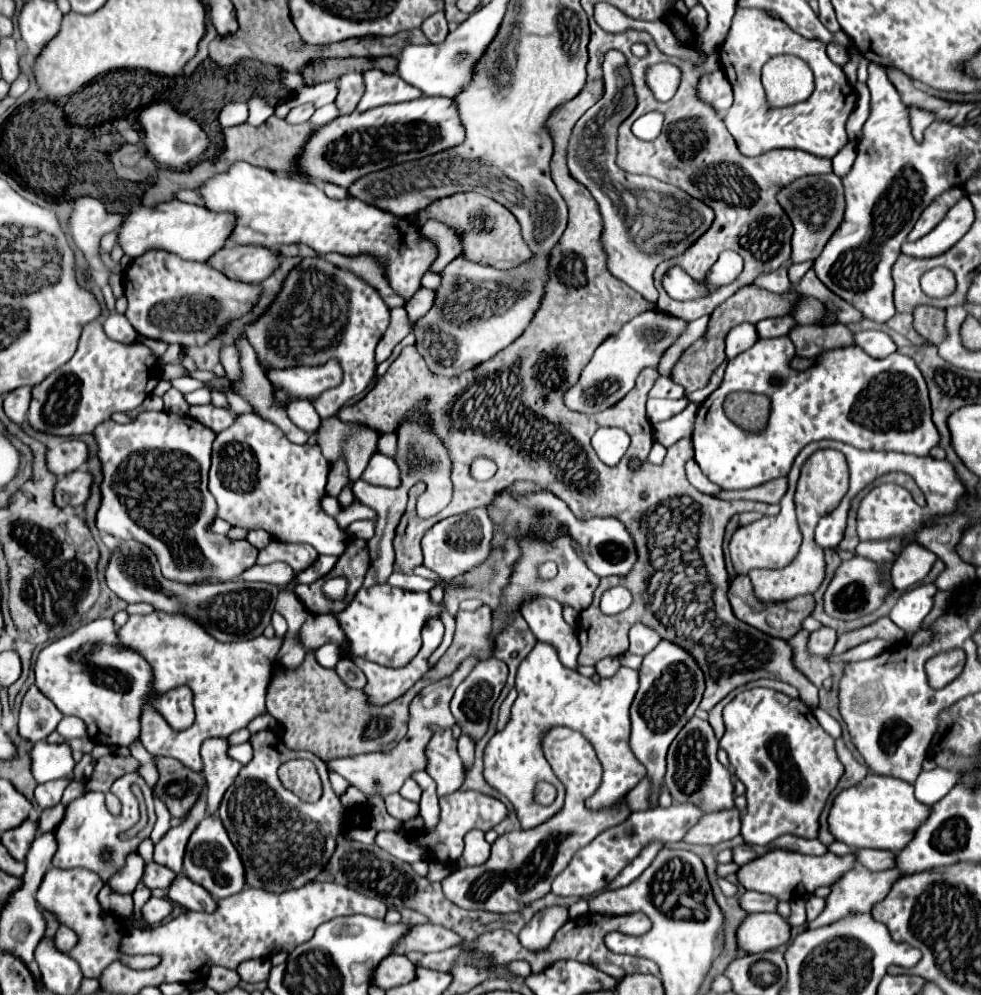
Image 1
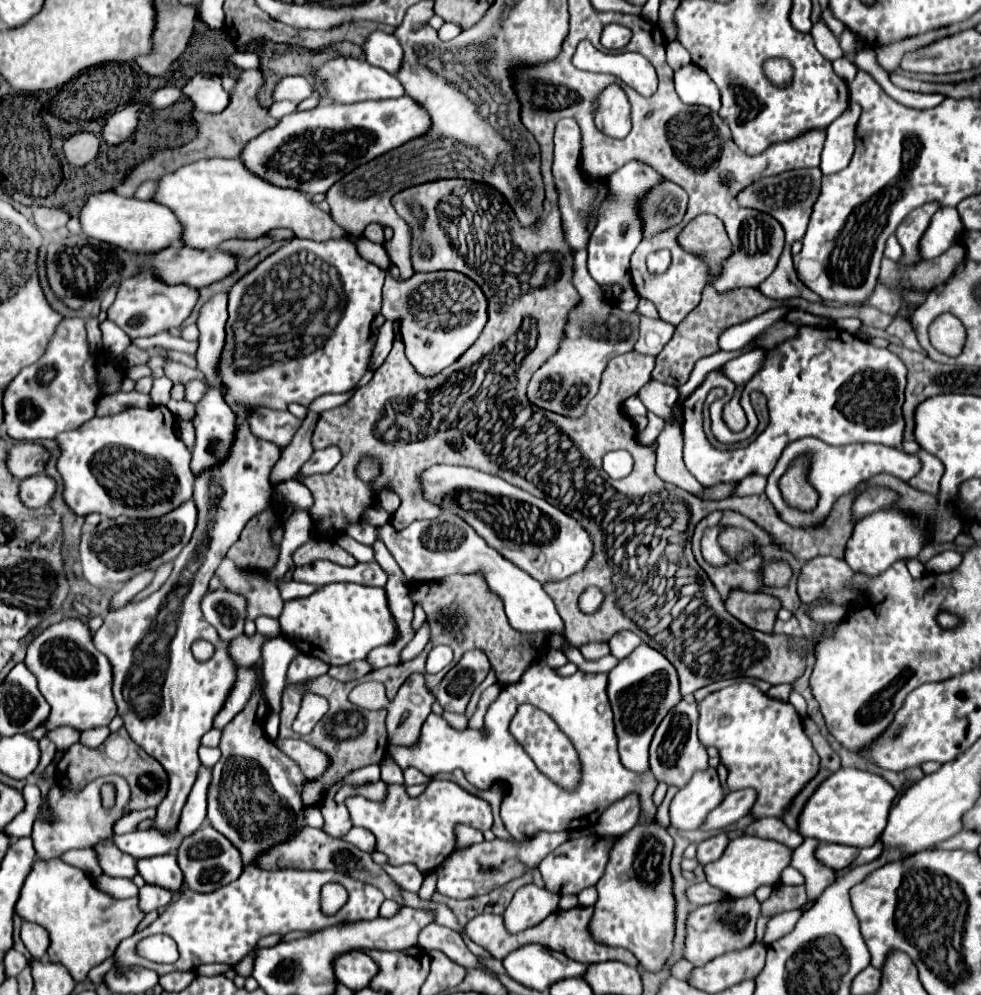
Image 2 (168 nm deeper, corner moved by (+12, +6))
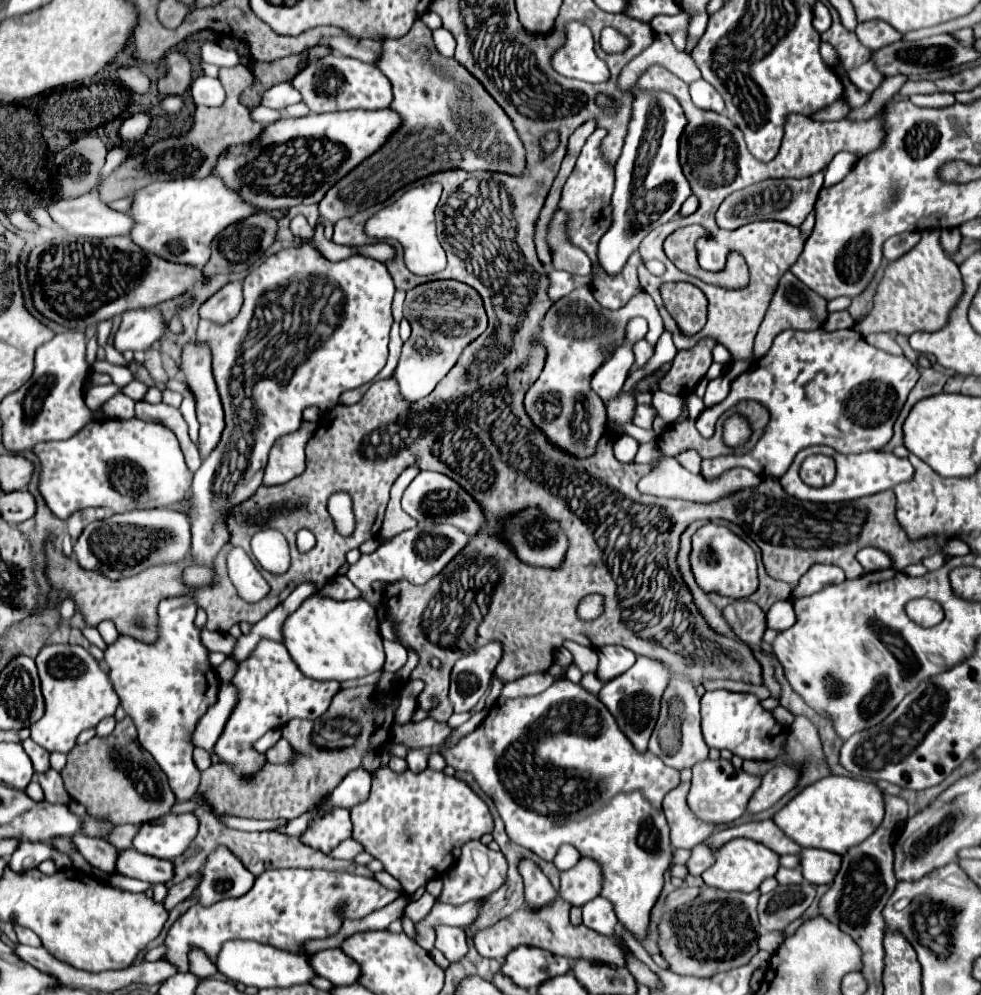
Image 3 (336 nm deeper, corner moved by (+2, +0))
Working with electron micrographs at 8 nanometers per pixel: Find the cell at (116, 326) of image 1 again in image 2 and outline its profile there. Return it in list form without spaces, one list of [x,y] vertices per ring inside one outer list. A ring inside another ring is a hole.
[[[109,320],[101,324],[101,332],[103,332],[103,348],[111,356],[119,356],[131,344],[129,336]]]

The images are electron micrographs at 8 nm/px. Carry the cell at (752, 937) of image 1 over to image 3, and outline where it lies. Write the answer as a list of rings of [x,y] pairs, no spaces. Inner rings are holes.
[[[703,886],[701,894],[693,902],[677,910],[669,910],[659,926],[659,948],[661,956],[671,964],[671,972],[707,978],[723,970],[745,966],[759,950],[757,902],[759,890],[751,894],[727,894],[723,890]]]

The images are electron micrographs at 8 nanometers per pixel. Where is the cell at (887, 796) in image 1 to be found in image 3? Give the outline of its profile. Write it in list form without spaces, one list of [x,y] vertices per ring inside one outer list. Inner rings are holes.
[[[827,776],[801,790],[773,820],[803,848],[823,848],[835,854],[847,854],[851,846],[859,846],[879,828],[883,816],[885,800],[877,784],[853,776]]]

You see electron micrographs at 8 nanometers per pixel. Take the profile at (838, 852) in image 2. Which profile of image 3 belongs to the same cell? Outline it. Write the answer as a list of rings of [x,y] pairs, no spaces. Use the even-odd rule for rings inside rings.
[[[803,848],[801,852],[801,872],[811,884],[831,884],[841,868],[841,856],[829,850]]]

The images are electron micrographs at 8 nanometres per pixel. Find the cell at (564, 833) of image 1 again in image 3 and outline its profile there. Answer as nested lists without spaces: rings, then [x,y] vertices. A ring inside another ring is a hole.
[[[471,840],[471,842],[467,842],[463,846],[461,858],[455,862],[455,866],[451,866],[443,874],[441,898],[447,904],[461,906],[461,904],[471,902],[471,900],[487,898],[489,894],[499,890],[505,880],[507,880],[507,860],[505,860],[505,856],[501,852],[495,852],[495,850],[487,848],[487,846],[483,846],[479,840]]]

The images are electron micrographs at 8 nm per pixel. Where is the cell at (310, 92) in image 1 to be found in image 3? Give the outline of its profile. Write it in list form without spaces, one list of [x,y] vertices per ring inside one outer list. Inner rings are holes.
[[[281,82],[277,86],[273,86],[271,90],[267,90],[263,94],[261,104],[267,108],[275,108],[275,110],[283,110],[295,102],[299,102],[303,96],[301,92],[291,84],[291,82]]]

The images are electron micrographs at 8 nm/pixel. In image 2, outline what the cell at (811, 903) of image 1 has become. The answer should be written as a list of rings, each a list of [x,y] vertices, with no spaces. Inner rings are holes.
[[[779,884],[777,888],[773,888],[773,894],[761,902],[761,916],[773,916],[773,914],[781,914],[787,910],[797,910],[803,902],[807,900],[805,894],[805,886],[785,886]]]

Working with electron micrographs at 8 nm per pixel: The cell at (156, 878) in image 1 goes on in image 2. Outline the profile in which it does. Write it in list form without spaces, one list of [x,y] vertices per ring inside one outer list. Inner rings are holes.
[[[113,836],[101,840],[101,844],[93,846],[93,850],[97,852],[97,860],[101,864],[101,870],[107,876],[119,876],[119,878],[133,878],[137,874],[135,868],[135,858],[121,852],[115,844],[113,844]]]

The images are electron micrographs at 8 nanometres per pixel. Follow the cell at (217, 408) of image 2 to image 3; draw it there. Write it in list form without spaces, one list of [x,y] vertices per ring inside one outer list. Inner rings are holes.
[[[197,344],[185,346],[183,348],[181,370],[185,374],[185,380],[187,380],[189,388],[191,388],[191,392],[197,398],[197,420],[201,424],[199,452],[201,452],[201,458],[207,458],[211,454],[211,450],[219,444],[223,428],[225,428],[225,414],[223,414],[221,398],[219,398],[219,392],[217,392],[217,386],[215,386],[215,380],[213,380],[213,374],[211,374],[211,354],[209,354],[207,346],[197,346]]]

